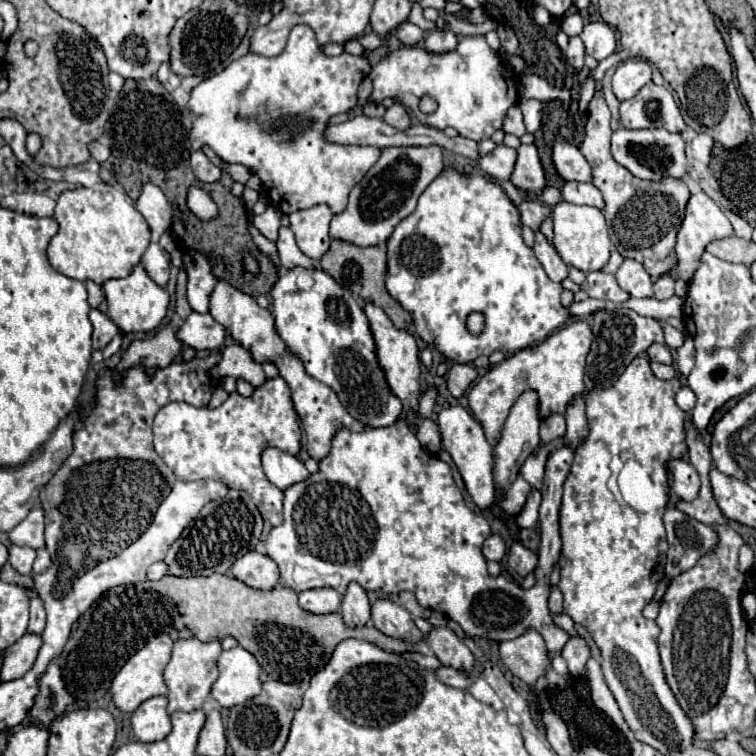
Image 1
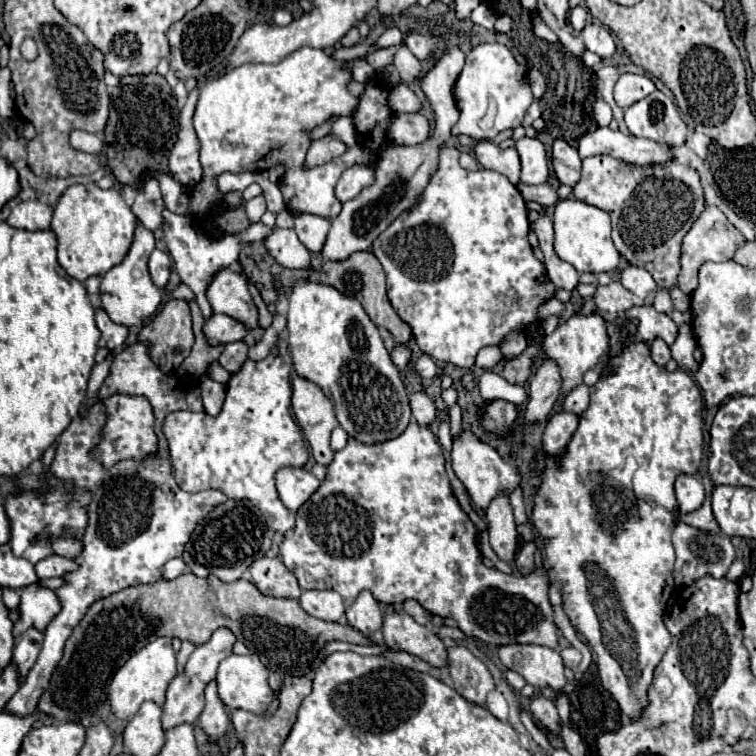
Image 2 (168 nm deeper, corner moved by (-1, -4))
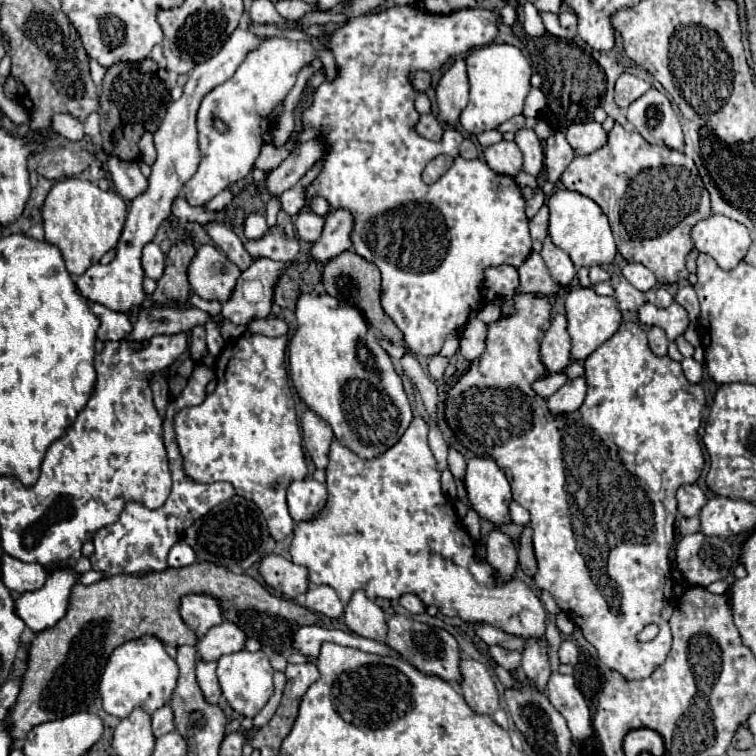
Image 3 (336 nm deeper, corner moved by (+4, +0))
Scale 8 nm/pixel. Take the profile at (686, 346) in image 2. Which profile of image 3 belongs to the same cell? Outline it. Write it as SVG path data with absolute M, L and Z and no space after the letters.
M689 357L689 359L683 359L681 365L683 365L685 377L687 377L691 383L699 383L699 381L701 381L701 377L703 377L703 365L701 365L699 361L695 361L693 357Z

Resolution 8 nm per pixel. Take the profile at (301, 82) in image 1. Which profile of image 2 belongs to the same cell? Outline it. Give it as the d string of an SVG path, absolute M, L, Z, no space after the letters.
M302 47L276 65L246 63L208 81L200 89L194 113L194 129L202 143L200 161L204 177L194 185L190 195L190 211L206 213L220 205L218 175L242 171L266 171L278 163L286 165L280 191L292 213L312 213L332 221L338 217L342 203L334 195L334 185L342 171L356 163L368 163L370 151L354 145L348 153L314 169L302 169L306 149L310 147L308 131L330 117L352 115L358 99L350 95L348 83L366 83L374 77L374 69L366 61L354 61L354 71L346 71L340 61L328 57L322 49Z

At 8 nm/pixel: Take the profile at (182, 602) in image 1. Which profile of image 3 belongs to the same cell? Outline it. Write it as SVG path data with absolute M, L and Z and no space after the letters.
M193 563L181 569L165 569L163 573L149 573L145 577L131 577L131 575L115 575L115 577L105 577L93 585L81 585L75 583L71 589L71 603L67 609L67 615L53 627L47 631L41 631L29 649L29 665L27 665L27 673L23 675L23 683L21 683L21 693L17 697L17 703L11 707L9 711L9 727L11 727L11 737L15 741L23 741L29 733L31 727L45 723L45 721L53 721L53 719L61 719L79 711L87 711L93 701L99 697L99 681L105 669L105 661L109 659L109 655L113 653L115 647L123 645L125 641L137 639L141 635L155 635L159 637L163 643L169 645L197 645L197 635L193 633L193 629L189 629L185 625L185 621L181 619L179 613L179 605L181 605L181 597L185 595L209 595L215 597L221 603L221 613L225 619L229 619L231 623L235 623L241 631L245 631L247 637L257 639L261 643L263 649L271 649L273 653L283 653L289 655L293 653L293 633L297 633L297 629L301 625L315 625L319 621L319 617L297 605L291 599L281 599L271 595L261 583L257 583L253 577L249 575L235 575L225 567L213 565L213 563Z

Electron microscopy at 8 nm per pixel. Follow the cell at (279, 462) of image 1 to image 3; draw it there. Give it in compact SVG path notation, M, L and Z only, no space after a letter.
M313 477L291 481L287 489L287 505L293 521L307 521L325 505L327 489Z

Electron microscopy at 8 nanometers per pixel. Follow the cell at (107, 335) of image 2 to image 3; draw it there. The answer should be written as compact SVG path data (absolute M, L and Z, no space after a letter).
M99 303L91 305L91 311L99 317L101 321L101 327L97 331L97 339L101 339L103 343L105 341L121 341L127 333L131 333L131 323L127 321L127 315L125 313L117 313L117 311L111 311Z

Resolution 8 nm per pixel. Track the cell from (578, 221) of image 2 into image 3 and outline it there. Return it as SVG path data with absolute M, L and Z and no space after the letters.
M559 189L549 197L547 207L549 207L549 215L551 215L549 217L549 235L551 235L553 243L571 257L571 261L577 269L613 263L617 249L615 249L615 241L613 241L613 235L609 229L609 221L607 221L607 215L601 211L601 207L593 199L589 199L581 193L569 191L569 189Z

